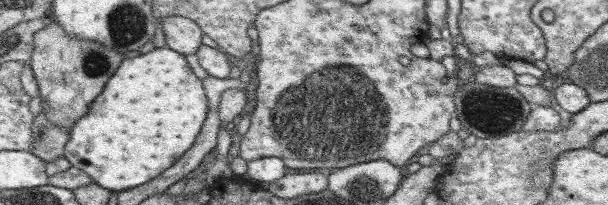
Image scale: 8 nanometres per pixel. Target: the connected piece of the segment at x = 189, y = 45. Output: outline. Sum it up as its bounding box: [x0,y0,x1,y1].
[160,16,201,54]

